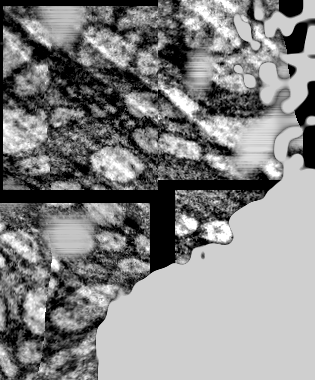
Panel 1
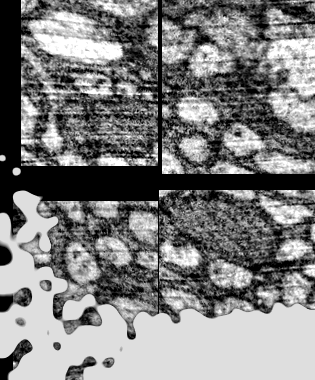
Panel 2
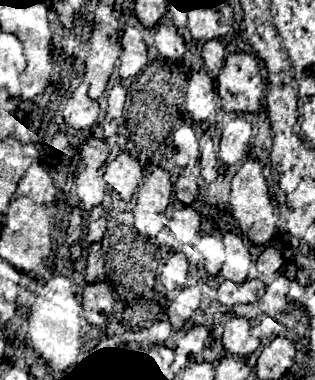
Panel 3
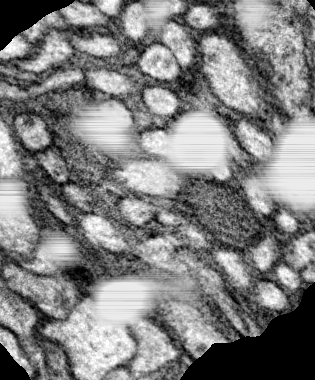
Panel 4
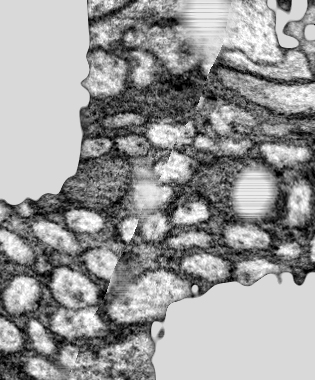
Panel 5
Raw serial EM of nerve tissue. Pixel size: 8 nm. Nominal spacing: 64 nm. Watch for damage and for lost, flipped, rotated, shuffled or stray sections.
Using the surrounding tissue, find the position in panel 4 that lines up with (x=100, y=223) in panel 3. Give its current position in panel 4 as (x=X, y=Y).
(x=78, y=196)

